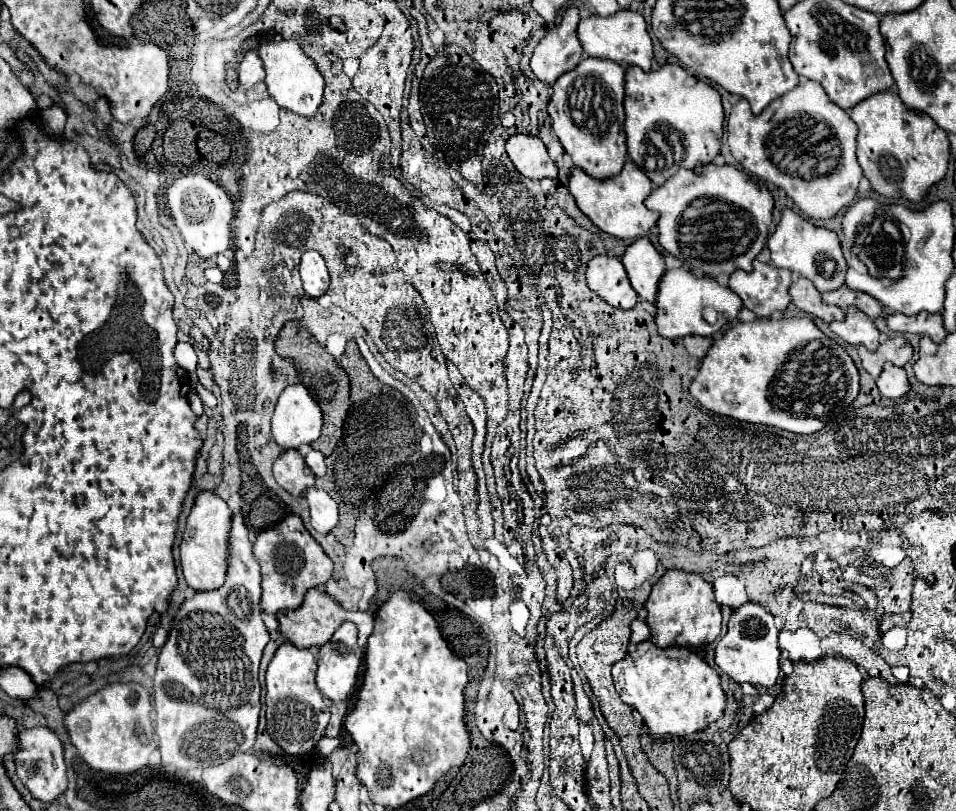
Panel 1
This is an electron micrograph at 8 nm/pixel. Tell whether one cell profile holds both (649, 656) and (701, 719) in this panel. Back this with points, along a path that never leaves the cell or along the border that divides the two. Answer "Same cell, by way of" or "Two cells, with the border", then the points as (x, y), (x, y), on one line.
Same cell, by way of (645, 664), (678, 698)

